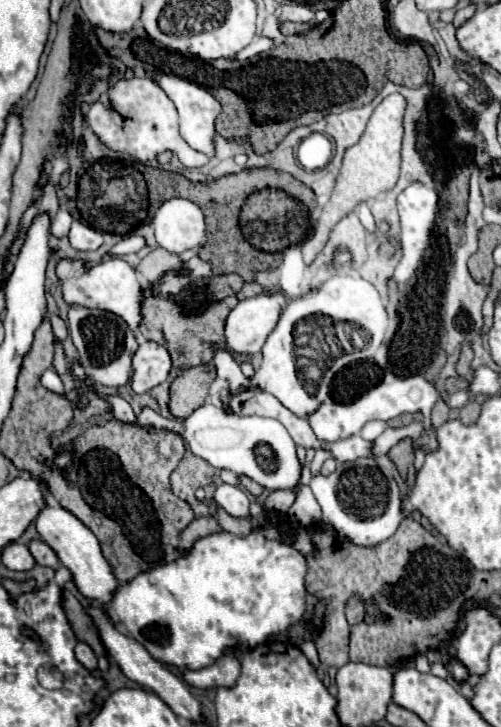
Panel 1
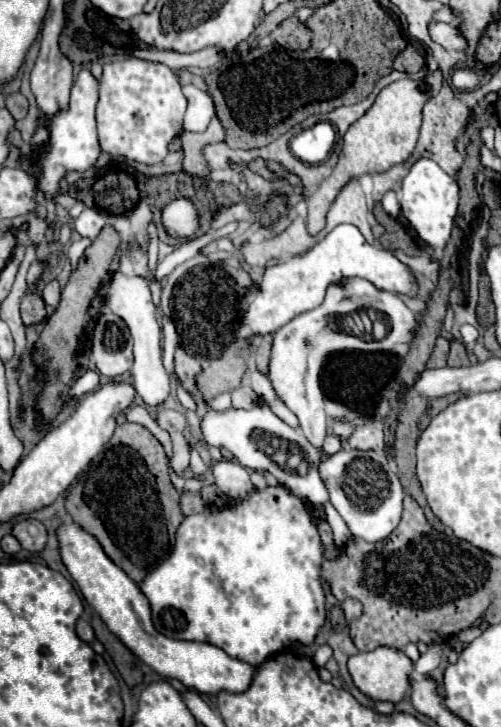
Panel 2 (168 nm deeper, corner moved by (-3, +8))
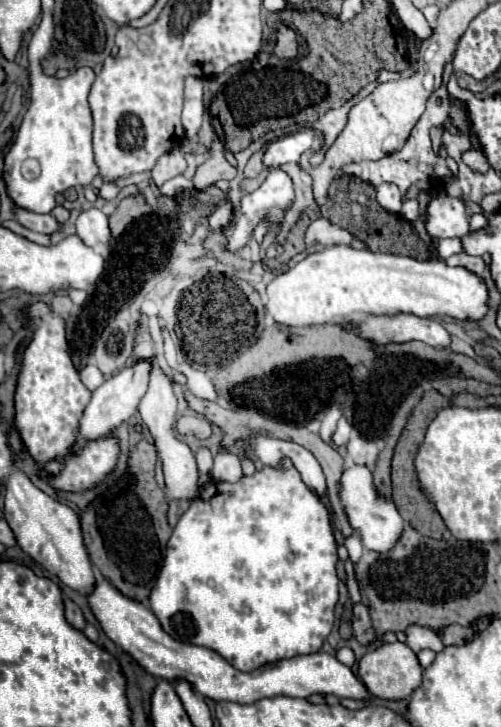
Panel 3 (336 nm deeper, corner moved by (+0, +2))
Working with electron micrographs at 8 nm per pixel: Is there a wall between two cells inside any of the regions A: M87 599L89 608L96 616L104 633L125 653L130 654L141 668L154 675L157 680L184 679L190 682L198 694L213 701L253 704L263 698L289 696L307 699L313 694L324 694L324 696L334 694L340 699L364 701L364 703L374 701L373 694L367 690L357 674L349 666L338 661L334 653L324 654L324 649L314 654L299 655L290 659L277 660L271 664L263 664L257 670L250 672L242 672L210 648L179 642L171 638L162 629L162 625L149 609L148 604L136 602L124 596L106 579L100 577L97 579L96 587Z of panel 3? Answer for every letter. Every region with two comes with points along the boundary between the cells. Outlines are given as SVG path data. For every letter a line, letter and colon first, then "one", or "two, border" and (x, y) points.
A: one

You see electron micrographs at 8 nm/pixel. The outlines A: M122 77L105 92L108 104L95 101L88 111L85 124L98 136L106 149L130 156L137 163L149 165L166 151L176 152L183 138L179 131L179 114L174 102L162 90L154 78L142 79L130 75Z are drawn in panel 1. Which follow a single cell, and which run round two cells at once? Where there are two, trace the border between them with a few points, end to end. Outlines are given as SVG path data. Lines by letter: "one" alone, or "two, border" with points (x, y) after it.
A: one

